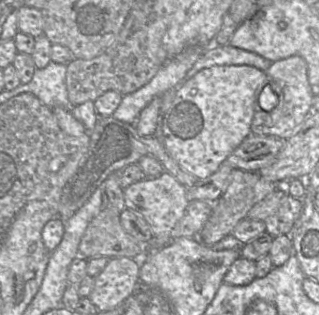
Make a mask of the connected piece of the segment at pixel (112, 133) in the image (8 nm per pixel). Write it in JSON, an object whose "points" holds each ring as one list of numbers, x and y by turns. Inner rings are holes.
{"points":[[99,116,92,131,87,131,90,143,87,152,79,162,77,170,67,181,62,189,57,208,57,217,63,222,70,219,90,198,93,192,100,186,102,193,107,195,111,207,118,211,127,209,124,199,124,189,119,185,119,175,125,167,138,163,144,156,156,158,163,166,165,172,170,173,183,186,190,188,196,184,198,179,186,172,169,155,161,140,153,136,143,137,139,135,133,124,122,122,113,116]]}

